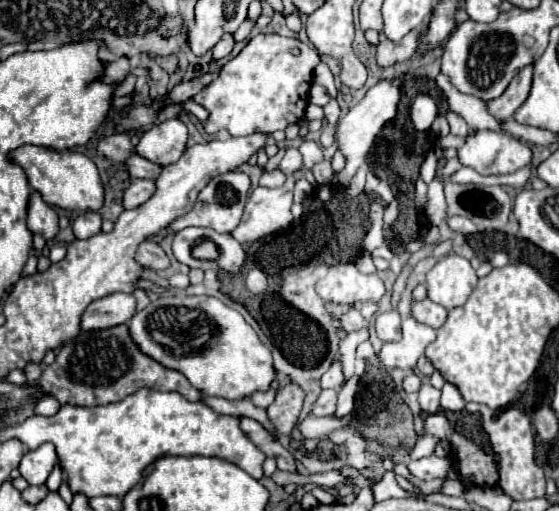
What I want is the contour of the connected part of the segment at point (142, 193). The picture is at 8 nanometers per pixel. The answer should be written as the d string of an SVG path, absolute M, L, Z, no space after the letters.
M134 179L128 189L124 191L124 209L134 209L142 203L146 203L154 195L156 183L148 179Z

